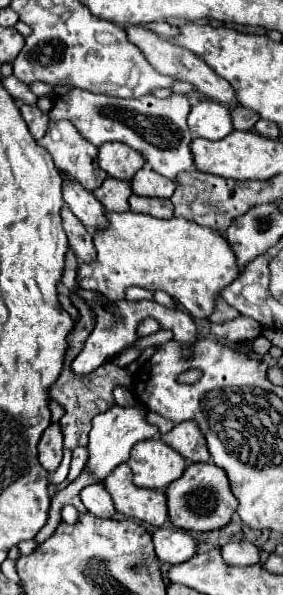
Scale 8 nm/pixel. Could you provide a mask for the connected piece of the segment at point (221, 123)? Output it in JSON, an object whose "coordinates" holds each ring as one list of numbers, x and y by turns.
{"coordinates":[[211,99,193,105,187,121,193,137,203,137,211,141,223,139,233,131,229,107,225,103,217,103]]}

